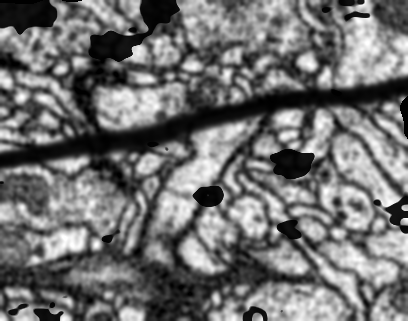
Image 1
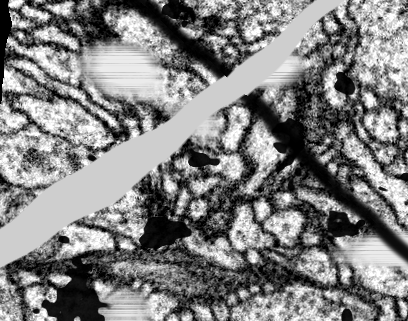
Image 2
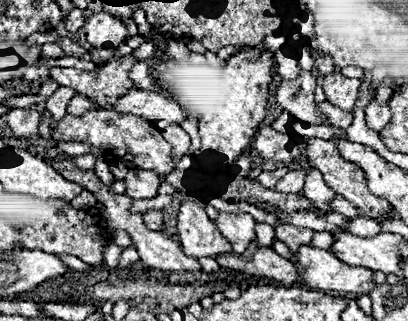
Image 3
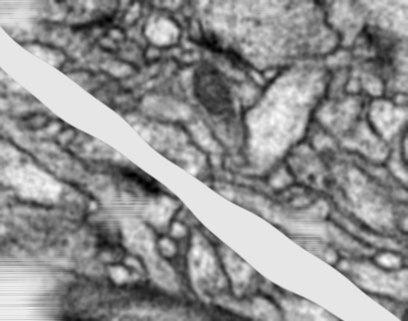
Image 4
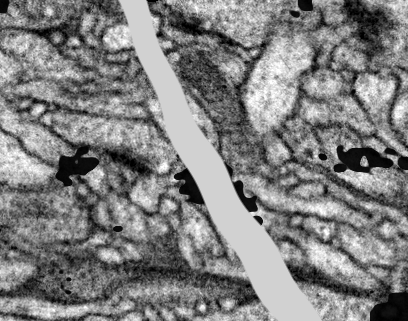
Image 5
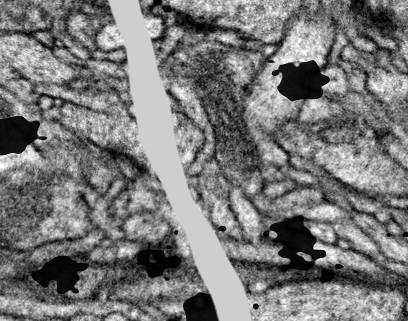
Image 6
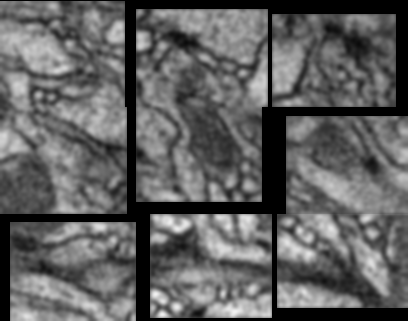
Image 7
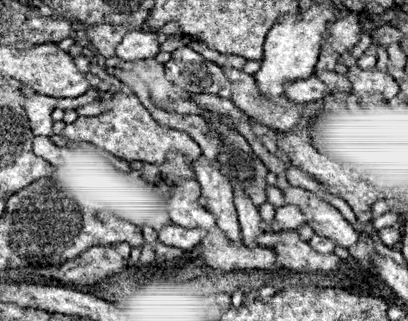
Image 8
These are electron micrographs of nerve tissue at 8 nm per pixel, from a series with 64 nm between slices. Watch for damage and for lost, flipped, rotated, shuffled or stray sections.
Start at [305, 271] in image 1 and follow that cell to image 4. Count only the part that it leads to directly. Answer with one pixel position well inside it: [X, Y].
[263, 310]

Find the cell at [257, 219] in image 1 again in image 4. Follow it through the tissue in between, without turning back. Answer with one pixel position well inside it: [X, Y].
[240, 271]

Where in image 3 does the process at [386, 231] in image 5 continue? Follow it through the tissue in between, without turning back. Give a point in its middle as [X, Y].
[363, 227]

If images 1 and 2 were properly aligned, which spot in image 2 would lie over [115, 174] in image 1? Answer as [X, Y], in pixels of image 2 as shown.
[162, 195]

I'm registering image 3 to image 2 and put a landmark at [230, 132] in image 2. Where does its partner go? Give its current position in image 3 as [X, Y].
[170, 151]

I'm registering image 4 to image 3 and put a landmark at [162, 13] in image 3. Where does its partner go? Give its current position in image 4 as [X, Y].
[215, 24]

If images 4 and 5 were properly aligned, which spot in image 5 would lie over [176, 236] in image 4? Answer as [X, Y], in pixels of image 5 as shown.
[167, 212]

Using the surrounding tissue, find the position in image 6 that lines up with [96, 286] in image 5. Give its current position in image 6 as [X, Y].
[84, 286]

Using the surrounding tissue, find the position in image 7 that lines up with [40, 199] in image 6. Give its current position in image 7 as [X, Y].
[40, 190]

